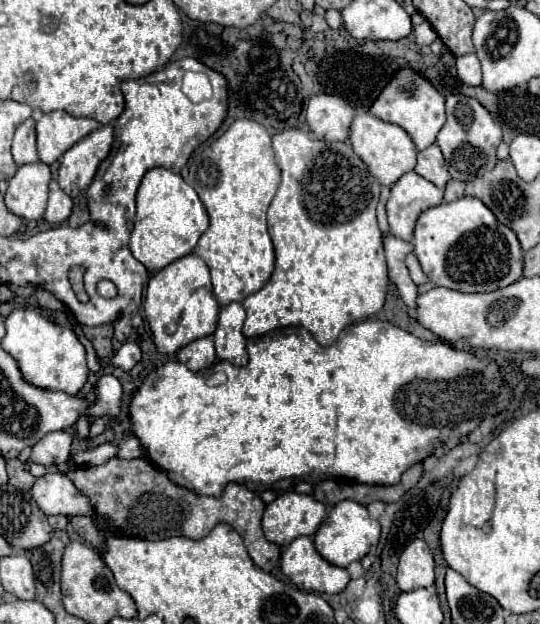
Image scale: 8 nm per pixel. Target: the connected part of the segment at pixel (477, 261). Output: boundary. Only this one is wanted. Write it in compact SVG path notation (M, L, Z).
M472 196L424 210L416 220L412 244L424 274L436 286L458 292L490 292L522 278L522 250L516 234L498 224L492 210Z

